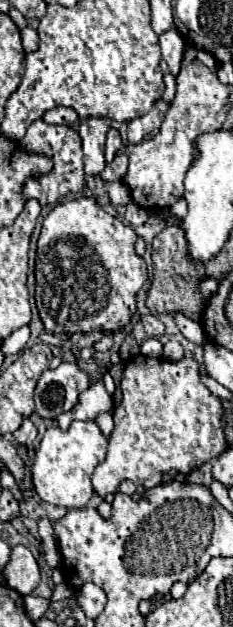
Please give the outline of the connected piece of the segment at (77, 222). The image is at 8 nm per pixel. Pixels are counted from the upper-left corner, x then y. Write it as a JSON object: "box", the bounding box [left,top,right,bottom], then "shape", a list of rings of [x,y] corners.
{"box":[36,197,148,333],"shape":[[[94,197],[58,203],[52,213],[44,217],[36,259],[36,305],[48,333],[116,333],[130,325],[130,319],[136,311],[136,293],[148,279],[146,263],[134,251],[136,239],[138,235],[134,229],[104,213]]]}

